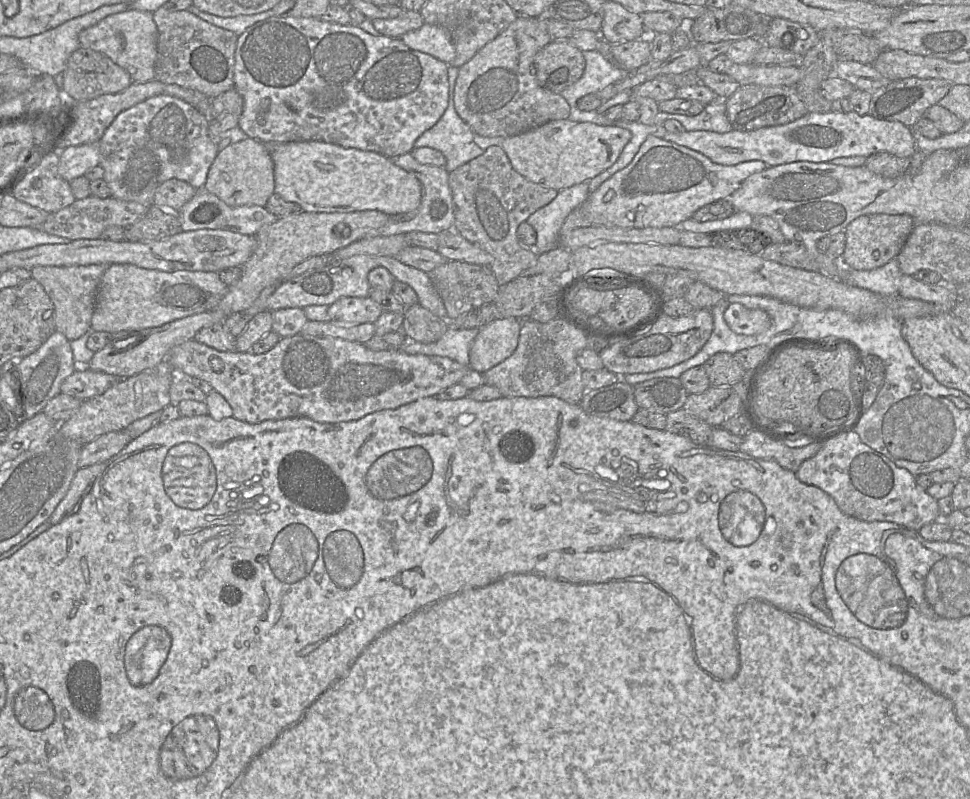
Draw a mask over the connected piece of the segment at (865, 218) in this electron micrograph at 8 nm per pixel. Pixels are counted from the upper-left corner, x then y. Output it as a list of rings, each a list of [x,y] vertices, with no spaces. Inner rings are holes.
[[[869,214],[857,217],[845,229],[843,263],[856,270],[872,270],[885,265],[900,253],[916,223],[908,214]]]

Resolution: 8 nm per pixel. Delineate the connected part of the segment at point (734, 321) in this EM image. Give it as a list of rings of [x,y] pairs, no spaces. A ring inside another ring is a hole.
[[[730,303],[723,316],[728,327],[736,334],[758,335],[771,326],[771,319],[765,311],[749,309],[740,303]]]

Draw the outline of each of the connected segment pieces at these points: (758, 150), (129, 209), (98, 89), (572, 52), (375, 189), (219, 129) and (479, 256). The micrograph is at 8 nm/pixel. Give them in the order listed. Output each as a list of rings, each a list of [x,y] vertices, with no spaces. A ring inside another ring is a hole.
[[[854,111],[808,112],[793,122],[752,131],[732,130],[718,133],[698,130],[671,133],[665,130],[661,138],[700,152],[711,161],[727,166],[752,160],[761,160],[768,167],[797,161],[830,162],[839,157],[867,158],[881,152],[898,157],[910,157],[917,150],[912,129],[908,126],[898,121],[879,120],[871,114],[861,116]]]
[[[93,195],[84,199],[76,199],[70,206],[50,213],[41,229],[51,235],[64,237],[71,241],[79,239],[99,239],[109,226],[126,227],[140,219],[151,205],[134,201],[126,201],[113,196],[99,198]]]
[[[80,47],[69,57],[63,71],[63,90],[69,95],[68,101],[86,101],[105,94],[115,94],[122,92],[133,83],[130,74],[122,67],[113,62],[106,55]]]
[[[553,40],[542,48],[534,59],[538,84],[556,94],[577,82],[584,69],[582,51],[567,40]]]
[[[324,141],[283,142],[273,145],[275,192],[284,200],[302,206],[305,212],[355,212],[376,210],[389,216],[417,209],[422,198],[422,184],[412,174],[395,164],[394,159],[374,151],[345,148]]]
[[[234,87],[214,98],[208,125],[210,137],[216,139],[223,132],[238,126],[243,105],[242,96]]]
[[[454,229],[442,231],[438,235],[439,243],[436,251],[448,261],[460,261],[487,267],[492,265],[493,257],[489,253],[463,238]]]

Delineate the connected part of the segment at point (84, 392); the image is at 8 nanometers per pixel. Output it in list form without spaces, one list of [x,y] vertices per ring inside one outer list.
[[[78,367],[63,381],[60,393],[87,400],[104,393],[120,379],[123,378],[94,371],[87,367]]]

